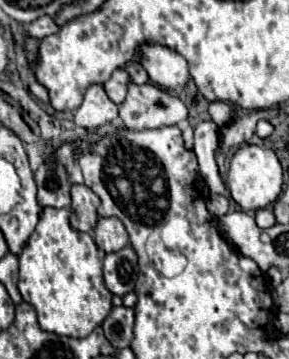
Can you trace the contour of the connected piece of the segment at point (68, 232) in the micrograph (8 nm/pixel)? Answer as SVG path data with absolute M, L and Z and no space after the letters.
M45 207L39 219L37 229L29 237L27 245L19 253L19 293L23 295L23 301L31 303L37 311L39 325L41 329L57 335L67 335L67 337L87 337L95 327L99 327L109 311L113 309L111 305L111 293L105 287L103 281L103 263L99 259L97 245L91 235L79 233L69 225L69 215L71 209L53 209Z

